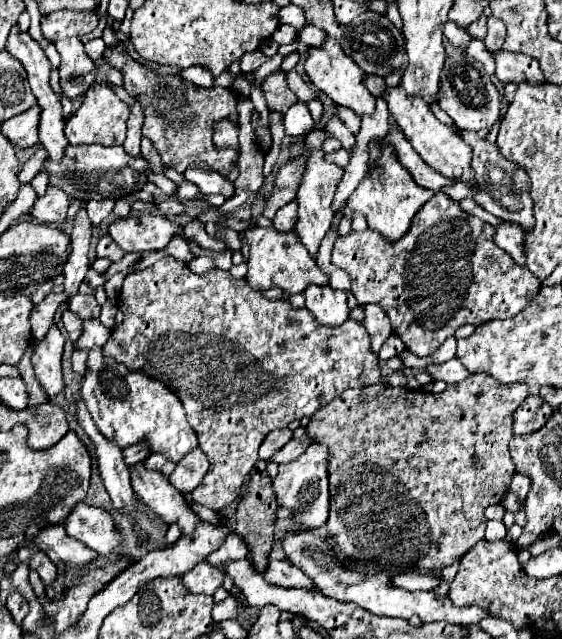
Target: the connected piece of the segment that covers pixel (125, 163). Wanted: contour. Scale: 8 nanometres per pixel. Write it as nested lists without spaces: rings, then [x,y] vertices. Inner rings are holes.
[[[67,146],[65,148],[65,158],[61,162],[45,160],[43,164],[45,170],[51,172],[51,184],[65,190],[71,198],[81,198],[81,200],[115,200],[125,194],[133,194],[141,190],[143,184],[147,184],[147,176],[151,172],[151,164],[147,158],[141,156],[129,156],[125,154],[123,146]]]

